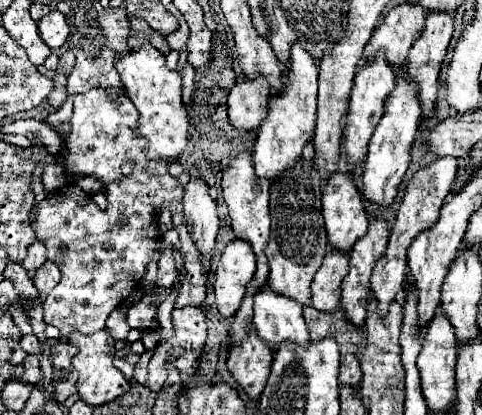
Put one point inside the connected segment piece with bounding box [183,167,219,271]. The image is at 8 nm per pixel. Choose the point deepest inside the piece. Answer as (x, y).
(200, 209)

